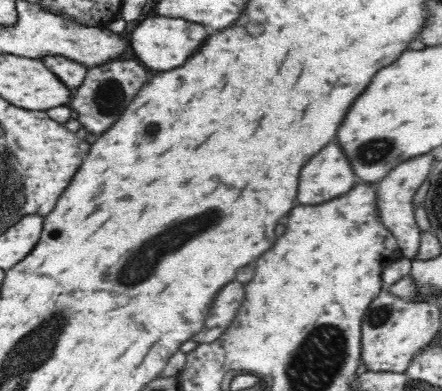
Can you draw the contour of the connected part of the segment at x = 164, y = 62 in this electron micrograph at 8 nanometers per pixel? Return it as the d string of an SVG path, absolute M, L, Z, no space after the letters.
M152 16L143 20L131 32L127 42L132 47L132 50L139 62L142 62L152 70L172 70L176 66L182 66L188 56L200 48L200 44L207 39L209 30L188 22L187 20L176 20L175 18L162 18L161 16Z

